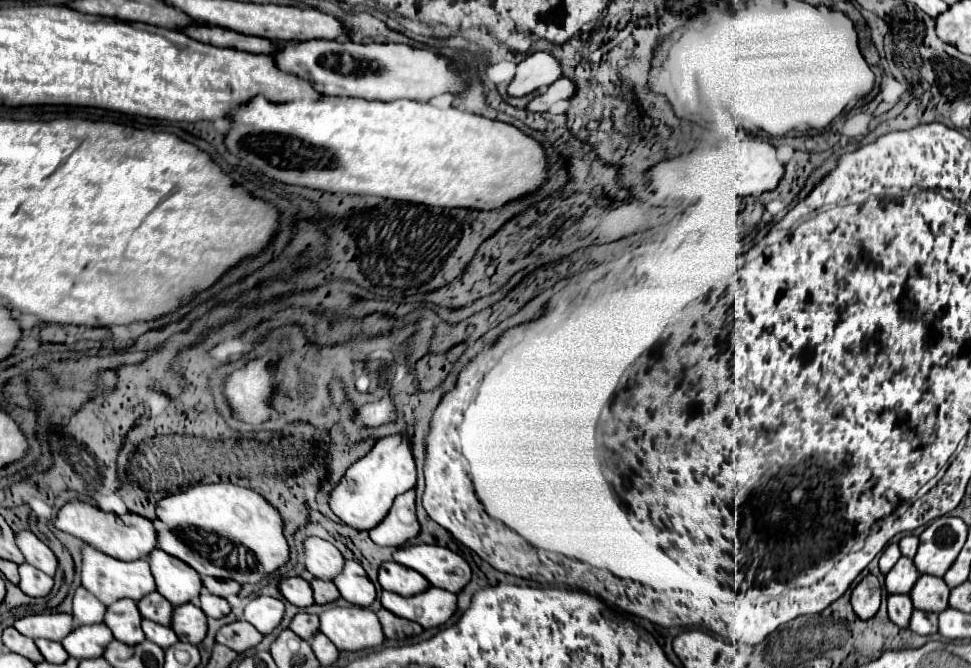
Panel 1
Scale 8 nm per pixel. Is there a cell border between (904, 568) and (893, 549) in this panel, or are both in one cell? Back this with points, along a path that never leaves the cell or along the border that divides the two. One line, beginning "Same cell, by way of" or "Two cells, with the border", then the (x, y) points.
Two cells, with the border (885, 574), (887, 574), (893, 568), (893, 565), (897, 563), (897, 561), (902, 556)

